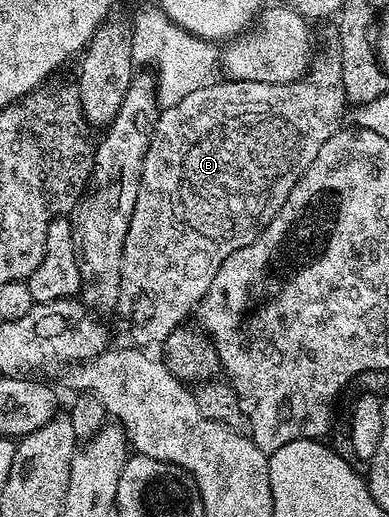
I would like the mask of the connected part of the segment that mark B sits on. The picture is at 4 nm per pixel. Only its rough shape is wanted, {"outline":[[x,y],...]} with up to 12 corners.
{"outline":[[293,83],[160,112],[117,313],[158,346],[281,211],[349,102]]}

